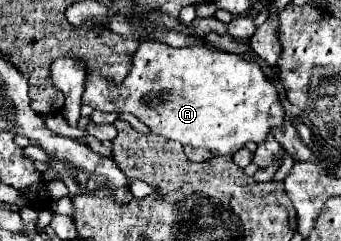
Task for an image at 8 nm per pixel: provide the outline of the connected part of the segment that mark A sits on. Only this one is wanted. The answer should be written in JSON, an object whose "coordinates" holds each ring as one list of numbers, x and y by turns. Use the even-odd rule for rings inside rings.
{"coordinates":[[157,40,139,44,133,56,133,66,121,84,105,82,101,76,87,76,83,104,101,112,129,112,149,126,153,134,181,142,183,146,207,148,215,156,233,156,245,148,247,142,263,144,273,130,285,130,285,110,277,88,267,80,259,66,245,62,239,54,229,54,217,48,171,48]]}

